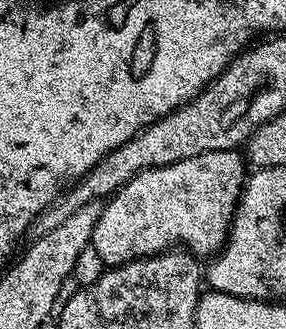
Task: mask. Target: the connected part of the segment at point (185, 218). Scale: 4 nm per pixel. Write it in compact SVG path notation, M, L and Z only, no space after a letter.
M219 150L218 152L208 152L207 154L195 154L195 158L183 158L183 162L175 162L171 166L162 168L149 168L145 172L140 172L135 178L131 178L118 192L113 193L104 201L99 220L95 222L91 247L99 250L99 258L107 266L116 266L126 264L132 260L143 260L147 256L158 256L160 252L170 250L184 249L198 258L209 258L221 251L223 241L226 239L233 215L233 209L236 205L237 198L241 194L241 189L245 187L247 179L247 164L243 159L242 153L237 150Z

